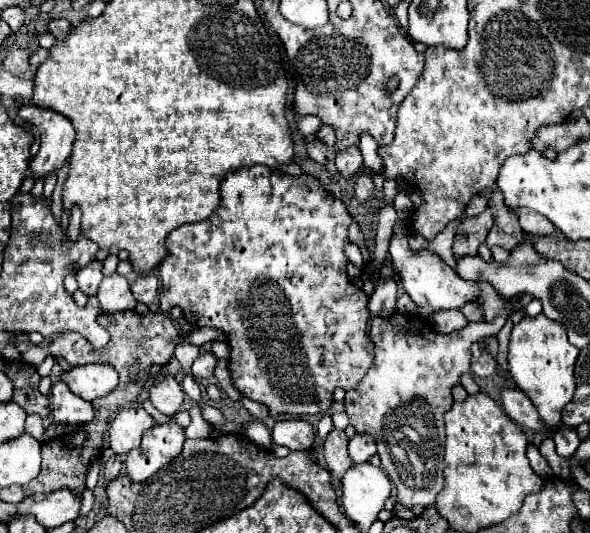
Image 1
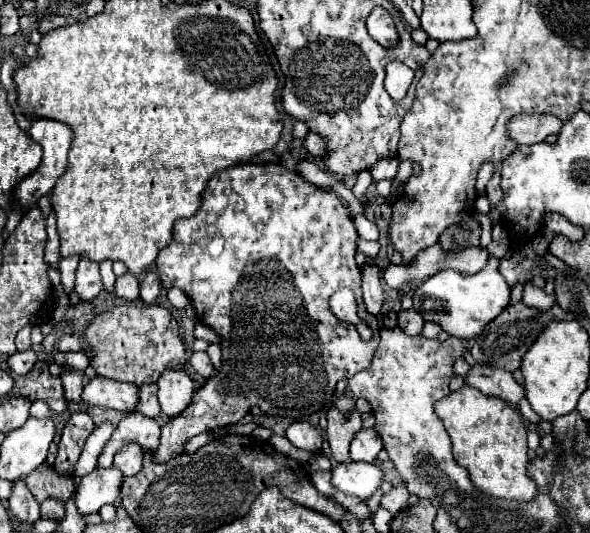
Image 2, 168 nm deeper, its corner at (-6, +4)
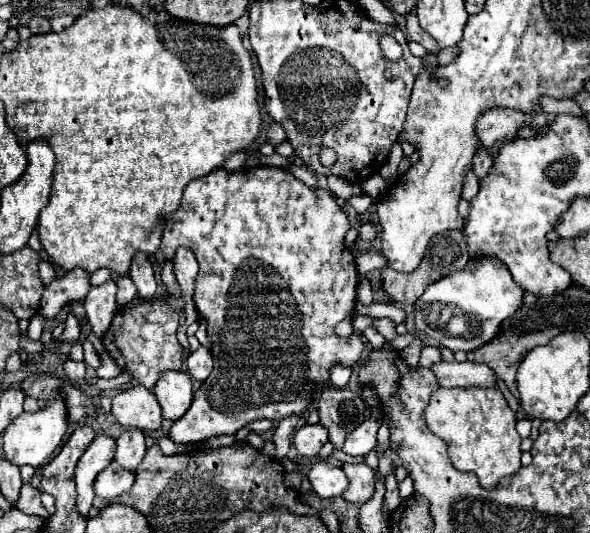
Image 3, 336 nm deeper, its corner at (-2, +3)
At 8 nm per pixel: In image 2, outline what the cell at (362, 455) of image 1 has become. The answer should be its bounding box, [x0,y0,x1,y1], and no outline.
[351,428,383,462]

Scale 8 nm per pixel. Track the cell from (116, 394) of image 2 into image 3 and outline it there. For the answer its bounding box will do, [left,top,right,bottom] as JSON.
[111,385,163,431]

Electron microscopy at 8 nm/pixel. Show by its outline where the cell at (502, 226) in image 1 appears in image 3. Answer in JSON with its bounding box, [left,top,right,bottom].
[473,147,493,179]

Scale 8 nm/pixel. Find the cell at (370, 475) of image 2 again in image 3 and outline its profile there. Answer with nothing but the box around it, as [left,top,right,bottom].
[307,461,347,499]

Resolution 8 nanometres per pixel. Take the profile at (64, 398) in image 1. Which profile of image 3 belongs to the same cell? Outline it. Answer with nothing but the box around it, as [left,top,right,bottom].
[65,359,85,383]

